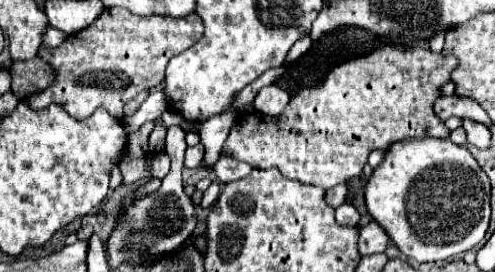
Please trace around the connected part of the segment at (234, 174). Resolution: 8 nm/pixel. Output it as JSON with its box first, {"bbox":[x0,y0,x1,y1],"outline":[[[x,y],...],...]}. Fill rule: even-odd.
{"bbox":[213,155,253,183],"outline":[[[231,155],[219,157],[219,161],[217,161],[215,167],[213,167],[213,171],[215,171],[215,175],[219,177],[221,183],[229,183],[229,181],[243,179],[247,173],[251,173],[251,169],[253,169],[251,165],[241,163],[241,161],[237,161],[235,157],[231,157]]]}

